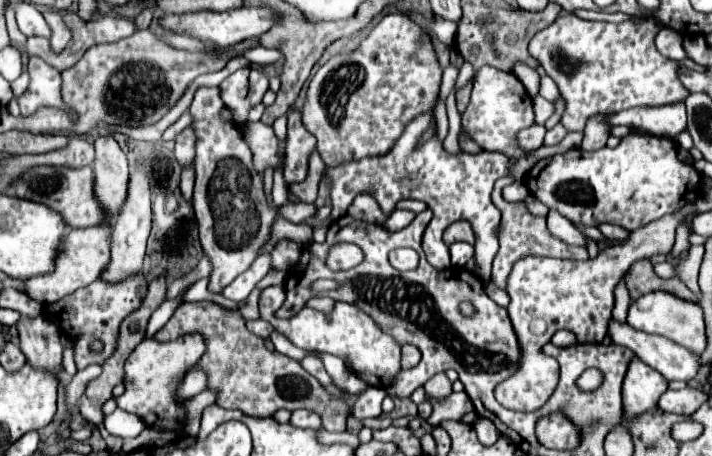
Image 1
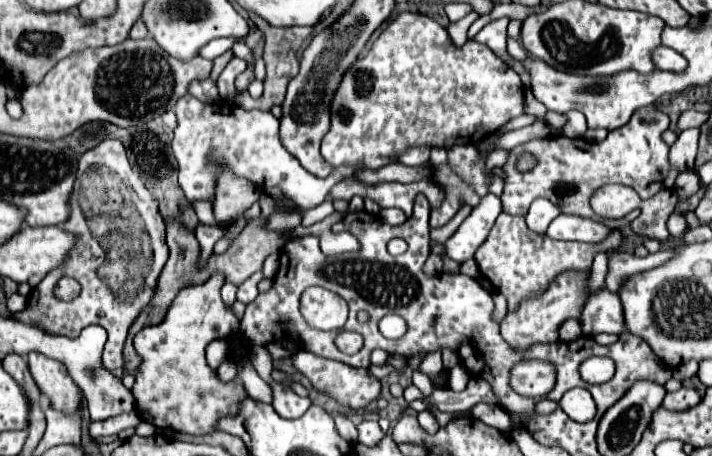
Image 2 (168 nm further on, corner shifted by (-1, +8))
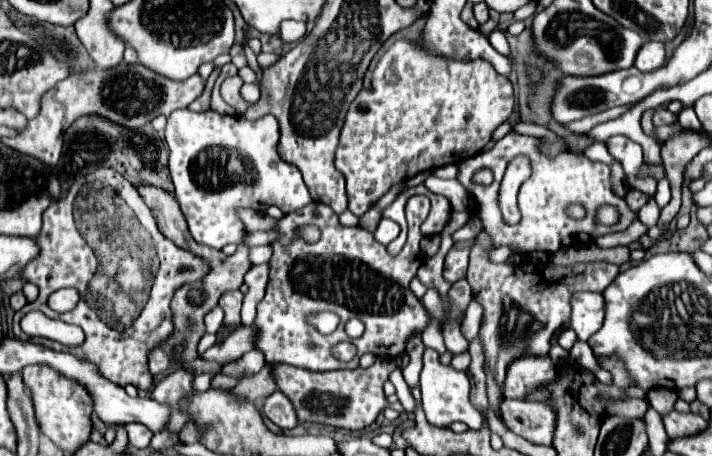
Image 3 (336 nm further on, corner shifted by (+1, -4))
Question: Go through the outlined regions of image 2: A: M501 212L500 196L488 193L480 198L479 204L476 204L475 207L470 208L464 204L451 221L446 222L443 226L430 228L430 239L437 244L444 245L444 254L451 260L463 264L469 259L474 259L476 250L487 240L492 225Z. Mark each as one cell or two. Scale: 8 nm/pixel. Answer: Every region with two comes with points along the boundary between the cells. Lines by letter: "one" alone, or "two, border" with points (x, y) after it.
A: two, border (471, 208), (444, 242), (444, 245)

